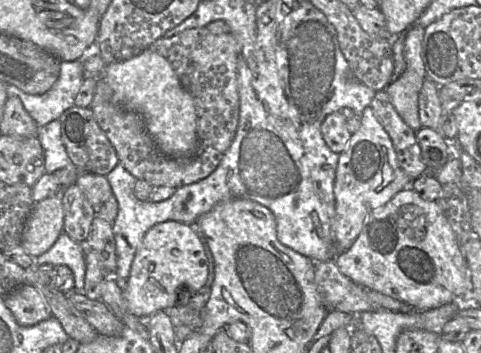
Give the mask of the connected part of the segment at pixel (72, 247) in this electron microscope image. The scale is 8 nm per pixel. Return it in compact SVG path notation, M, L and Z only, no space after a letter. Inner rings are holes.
M62 232L54 245L42 255L33 258L34 264L66 265L74 275L74 290L82 290L85 282L85 243L77 243Z

